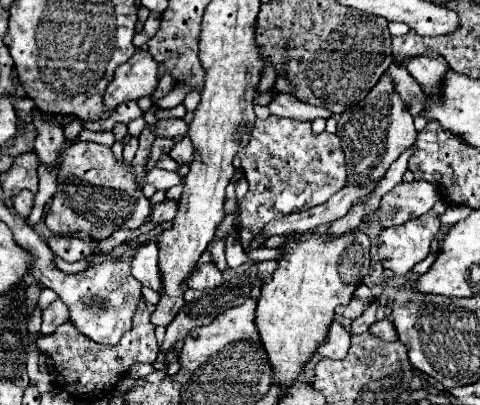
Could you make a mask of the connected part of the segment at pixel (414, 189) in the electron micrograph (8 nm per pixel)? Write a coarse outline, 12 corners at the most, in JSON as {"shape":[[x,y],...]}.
{"shape":[[424,181],[398,183],[378,221],[398,227],[430,211],[440,193]]}

